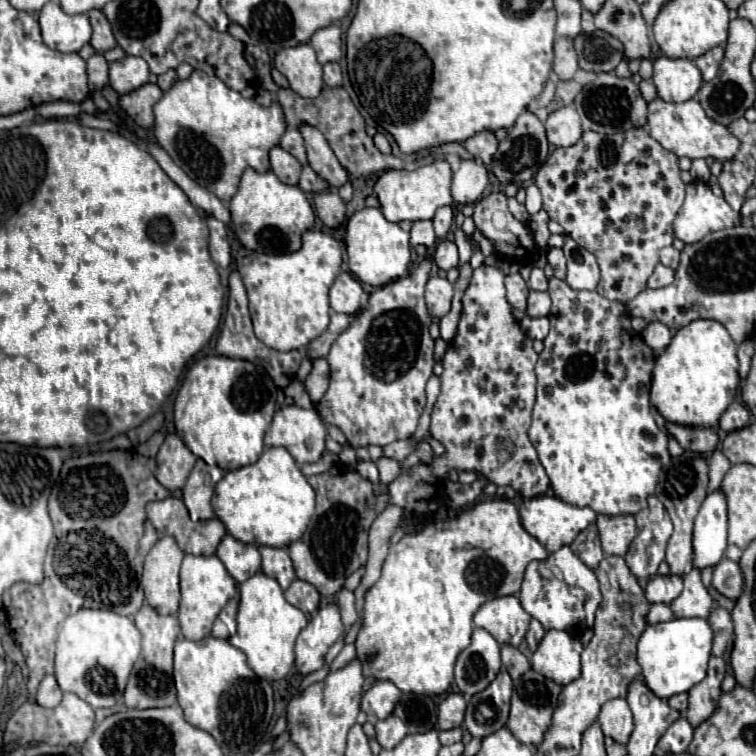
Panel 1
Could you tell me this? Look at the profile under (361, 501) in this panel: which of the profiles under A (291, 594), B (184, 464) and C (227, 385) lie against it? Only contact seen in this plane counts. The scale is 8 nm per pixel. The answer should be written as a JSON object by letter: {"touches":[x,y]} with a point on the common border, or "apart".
{"A":{"touches":[311,584]},"B":"apart","C":"apart"}

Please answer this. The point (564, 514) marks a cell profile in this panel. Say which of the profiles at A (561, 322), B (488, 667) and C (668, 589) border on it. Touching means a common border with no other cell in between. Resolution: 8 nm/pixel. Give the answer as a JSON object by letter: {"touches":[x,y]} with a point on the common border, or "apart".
{"A":{"touches":[572,504]},"B":"apart","C":"apart"}

